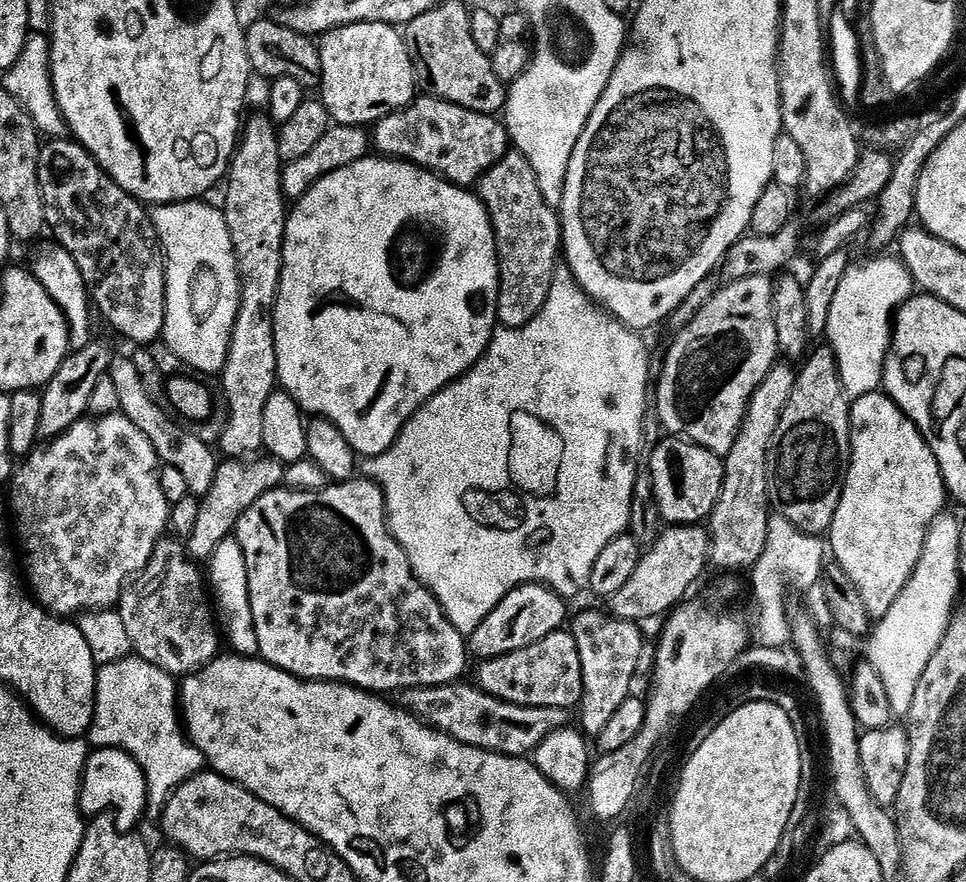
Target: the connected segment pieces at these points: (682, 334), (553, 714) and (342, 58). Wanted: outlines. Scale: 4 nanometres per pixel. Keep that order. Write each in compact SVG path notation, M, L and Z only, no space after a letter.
M767 276L744 277L741 280L734 280L727 283L726 288L721 287L713 296L710 302L706 302L706 306L701 308L699 314L692 319L689 324L679 329L675 334L676 341L672 344L672 349L668 352L668 357L664 360L664 373L660 376L660 389L654 392L654 410L660 414L660 420L664 423L665 433L671 434L676 438L683 438L692 441L693 444L701 444L703 448L710 451L721 458L728 455L728 451L734 446L736 439L740 437L740 428L744 425L744 415L748 413L748 403L752 395L758 390L760 383L766 374L770 374L770 370L778 362L778 353L781 351L778 346L778 330L776 329L776 315L774 314L774 302L772 296L774 293L774 284Z
M464 683L409 688L402 696L403 707L431 728L445 732L450 738L466 746L521 758L531 757L550 734L573 723L573 713L567 708L518 706L486 694L475 683Z
M382 22L346 25L325 33L319 46L322 78L318 96L335 123L355 128L375 126L382 118L403 112L416 99L416 61L399 27Z

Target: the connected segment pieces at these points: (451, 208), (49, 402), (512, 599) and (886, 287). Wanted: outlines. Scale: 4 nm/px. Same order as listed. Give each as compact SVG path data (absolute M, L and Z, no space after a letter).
M370 154L358 162L350 162L342 170L326 174L301 200L295 201L288 214L284 239L284 265L275 312L277 370L279 387L296 400L304 414L323 418L338 426L356 451L357 457L375 458L390 450L408 419L423 408L443 388L455 384L462 372L468 372L487 352L498 331L496 311L500 297L500 255L496 249L496 231L487 206L475 191L459 188L435 172L427 172L417 164Z
M93 340L89 346L78 351L73 351L58 370L42 392L42 419L39 426L41 437L55 438L68 431L70 427L76 425L83 419L89 408L94 394L94 390L105 379L107 373L111 371L114 353L104 342Z
M521 584L513 592L506 594L506 598L502 598L502 602L498 602L498 606L494 606L494 610L490 610L490 614L470 633L471 655L483 662L514 654L514 650L534 646L534 642L542 642L542 638L565 627L569 619L568 604L565 597L545 584Z
M896 258L872 260L861 268L849 267L842 278L842 286L838 286L838 294L834 294L834 306L830 306L826 340L836 355L849 397L865 396L881 387L884 363L892 351L894 313L913 295L912 275Z

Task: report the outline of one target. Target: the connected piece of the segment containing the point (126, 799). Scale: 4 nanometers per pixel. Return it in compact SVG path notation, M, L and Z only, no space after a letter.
M102 748L89 755L88 765L84 768L84 781L80 786L80 810L85 817L102 816L111 813L114 811L111 808L114 808L120 812L119 819L125 825L132 824L143 818L148 798L150 791L146 774L130 754L122 749Z

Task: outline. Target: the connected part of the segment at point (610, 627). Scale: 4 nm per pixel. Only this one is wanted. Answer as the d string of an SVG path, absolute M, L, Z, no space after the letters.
M611 611L580 612L570 624L572 637L578 642L578 654L582 658L582 682L584 683L584 713L578 716L578 724L589 737L599 737L606 730L614 714L618 714L618 706L633 695L632 683L636 680L636 671L640 668L640 659L644 656L644 636L640 633L641 625L635 620L623 620L612 615Z

